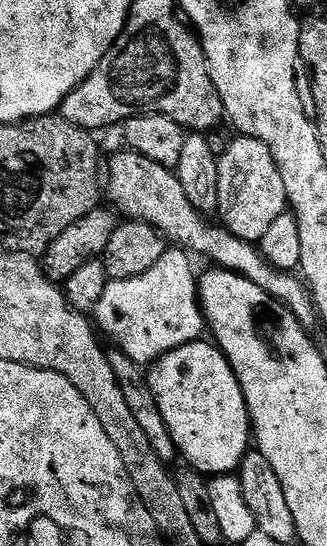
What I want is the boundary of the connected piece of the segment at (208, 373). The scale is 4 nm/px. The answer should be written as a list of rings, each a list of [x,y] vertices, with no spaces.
[[[192,341],[153,362],[147,373],[151,395],[159,403],[159,415],[163,415],[163,423],[167,423],[167,431],[171,431],[171,439],[186,466],[204,475],[236,474],[251,448],[249,408],[231,363],[216,344],[206,341]]]

